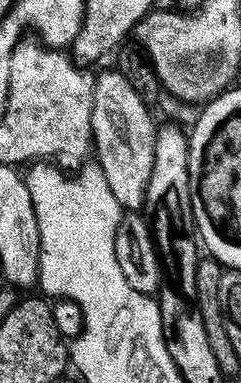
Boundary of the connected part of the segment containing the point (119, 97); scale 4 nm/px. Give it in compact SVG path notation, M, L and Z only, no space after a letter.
M116 69L96 74L94 81L91 117L94 158L105 173L105 181L109 181L109 189L113 189L113 197L117 197L120 208L127 213L142 212L155 156L157 123L152 108Z

